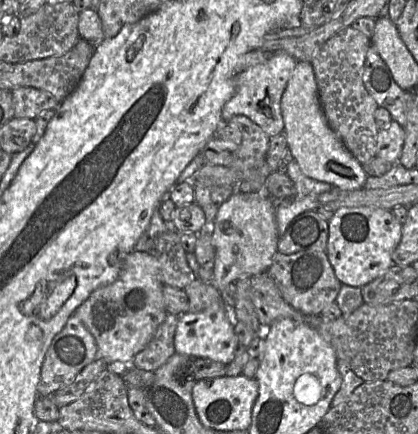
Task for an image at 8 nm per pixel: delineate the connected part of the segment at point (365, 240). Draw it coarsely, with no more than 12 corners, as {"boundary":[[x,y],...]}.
{"boundary":[[345,207],[328,222],[341,284],[383,275],[402,238],[391,210]]}

